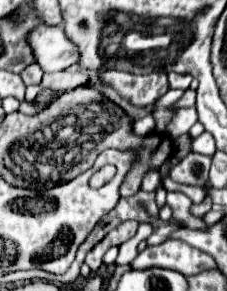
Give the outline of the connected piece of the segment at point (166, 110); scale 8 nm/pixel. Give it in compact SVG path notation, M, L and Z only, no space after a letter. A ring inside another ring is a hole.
M170 89L168 93L164 93L156 103L154 103L154 109L152 109L152 117L156 121L156 131L164 131L168 121L172 119L172 115L176 115L176 101L182 97L182 89Z

